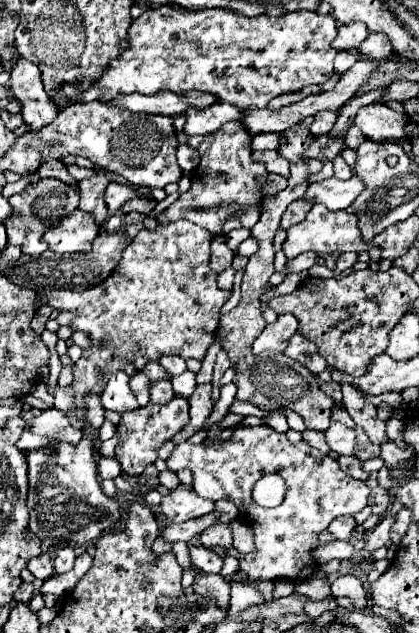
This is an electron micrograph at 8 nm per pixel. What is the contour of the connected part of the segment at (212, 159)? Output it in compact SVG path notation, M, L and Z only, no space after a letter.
M230 121L224 123L216 133L204 137L194 135L190 137L188 145L200 151L202 161L190 173L192 187L184 195L180 195L180 199L174 205L170 205L164 215L158 217L158 223L180 219L182 209L186 207L214 207L216 203L242 203L242 207L248 207L248 203L262 201L260 191L256 191L256 187L260 187L260 183L264 181L264 173L268 171L264 163L252 159L252 137L240 123Z

